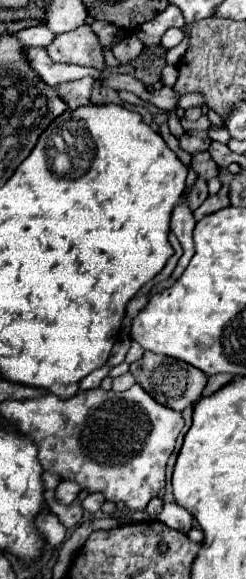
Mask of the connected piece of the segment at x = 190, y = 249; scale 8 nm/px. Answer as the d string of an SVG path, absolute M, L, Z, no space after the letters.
M180 202L174 206L172 210L172 216L170 216L170 230L176 234L176 238L180 240L182 248L184 248L184 254L172 274L172 280L178 280L180 274L186 270L188 262L192 260L194 256L194 240L192 240L192 230L194 230L194 216L192 216L192 210L188 208L186 202Z

